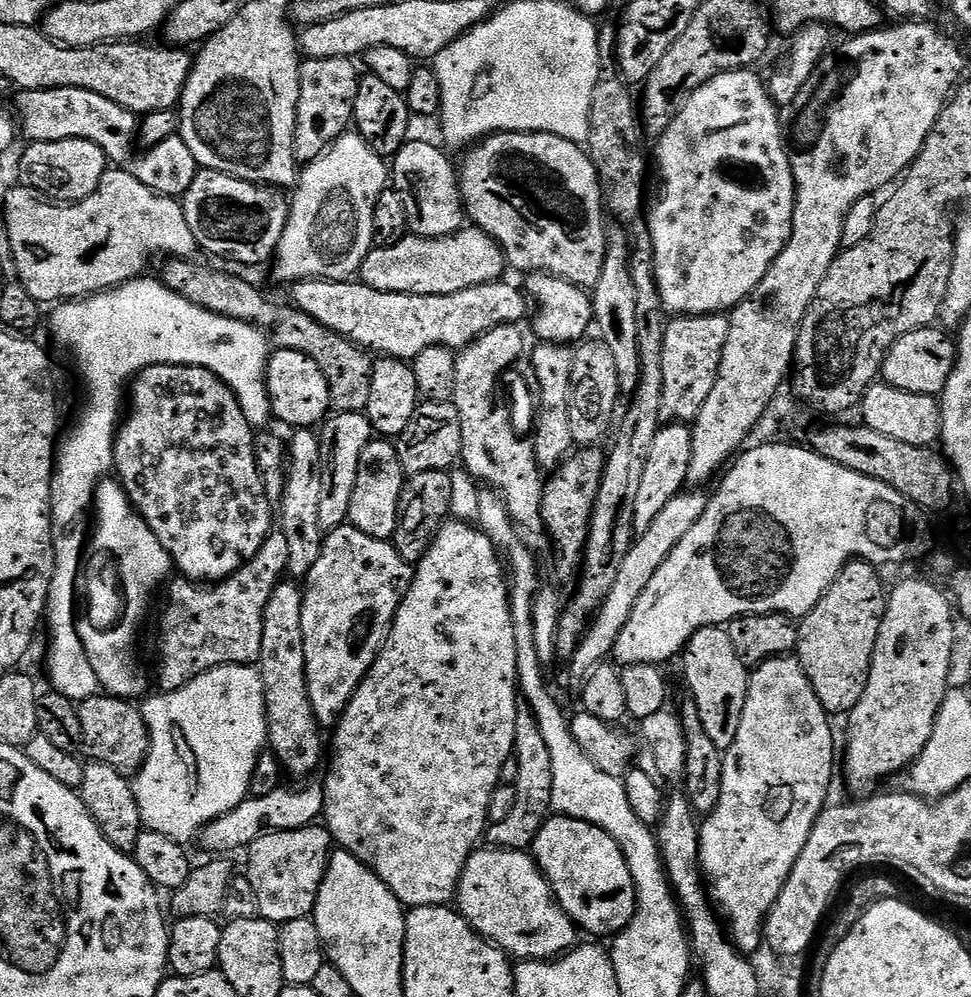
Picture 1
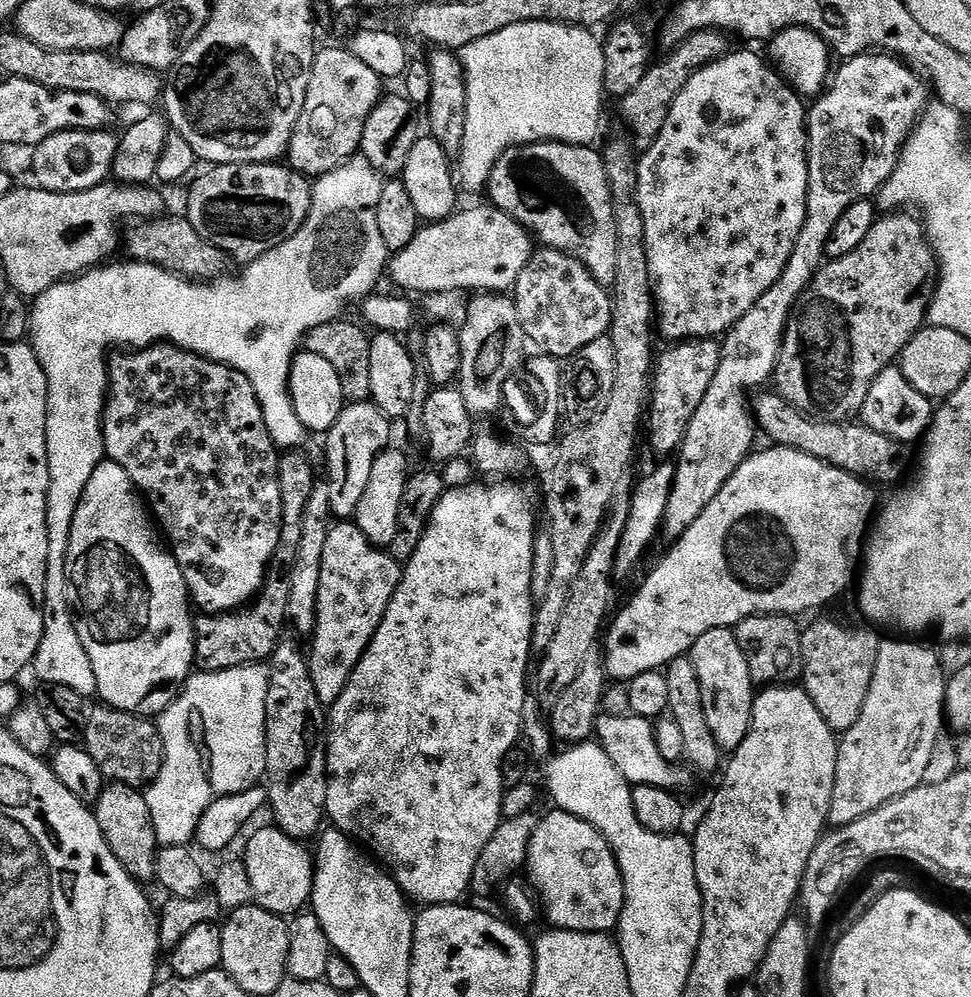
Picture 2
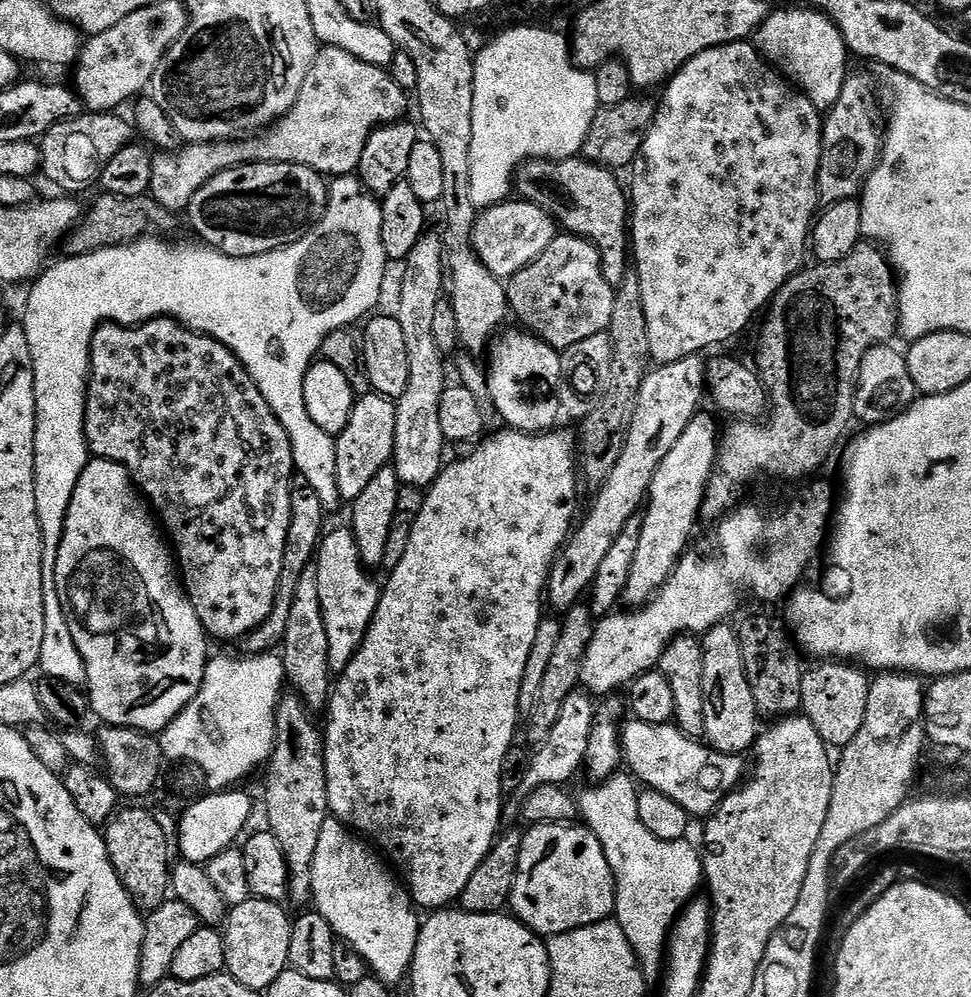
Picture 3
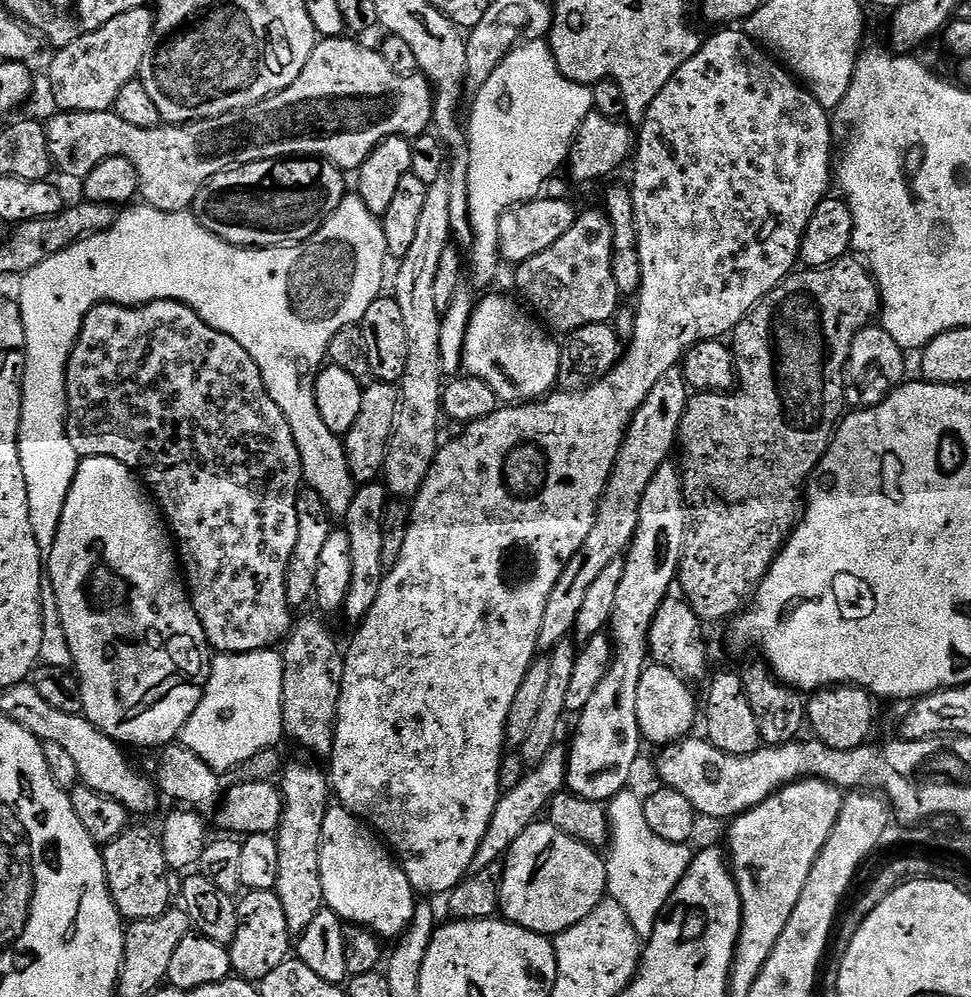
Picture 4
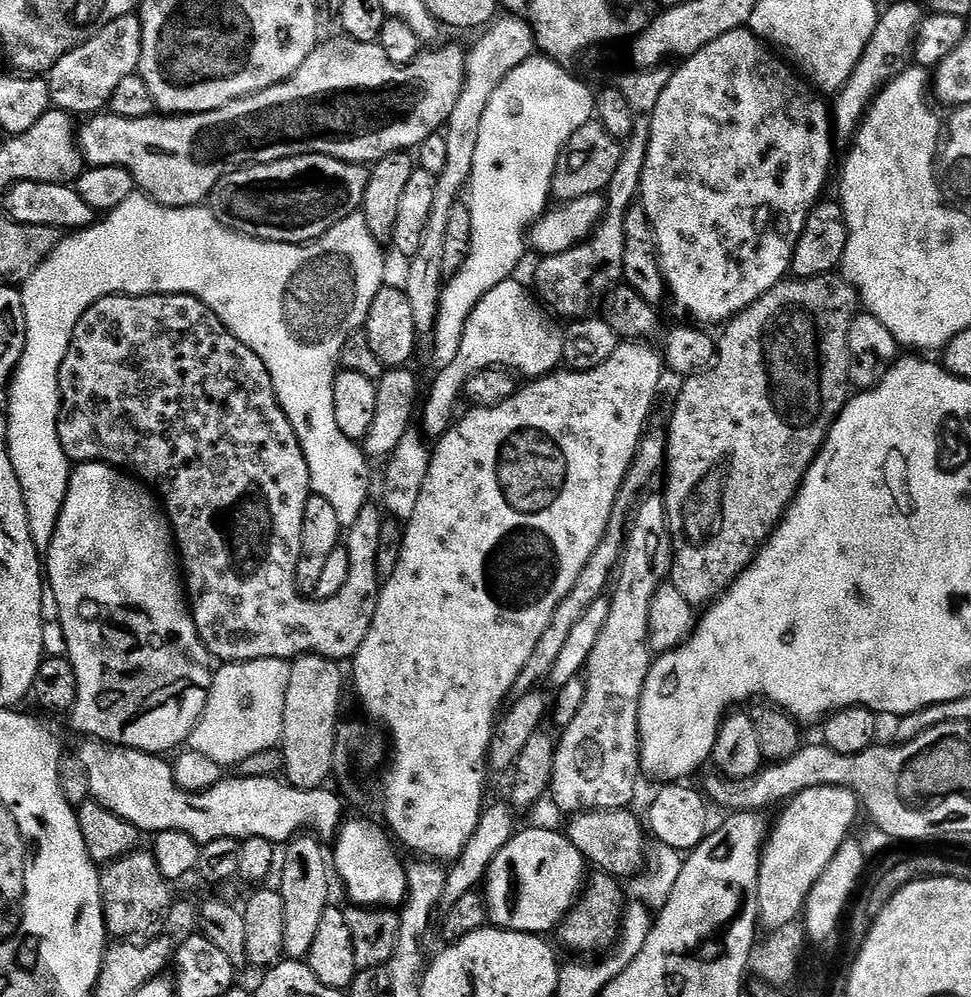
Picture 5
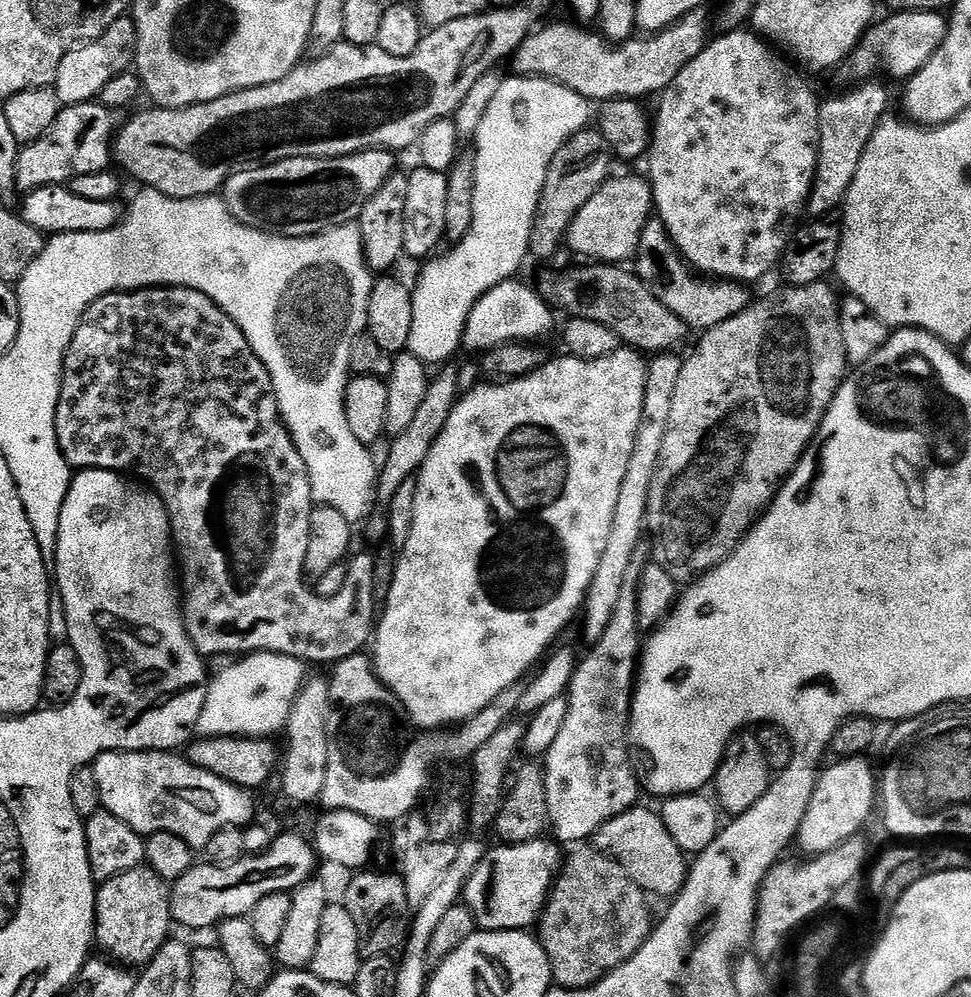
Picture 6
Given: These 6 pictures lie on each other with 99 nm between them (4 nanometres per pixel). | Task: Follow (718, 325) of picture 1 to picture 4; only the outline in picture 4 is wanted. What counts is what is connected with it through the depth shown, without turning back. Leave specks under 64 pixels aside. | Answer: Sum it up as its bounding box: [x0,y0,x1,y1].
[536,370,689,654]

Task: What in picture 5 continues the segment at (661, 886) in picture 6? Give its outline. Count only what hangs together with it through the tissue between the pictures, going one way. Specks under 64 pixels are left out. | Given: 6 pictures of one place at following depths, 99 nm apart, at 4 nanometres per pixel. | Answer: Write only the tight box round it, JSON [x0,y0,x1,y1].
[566,808,646,878]

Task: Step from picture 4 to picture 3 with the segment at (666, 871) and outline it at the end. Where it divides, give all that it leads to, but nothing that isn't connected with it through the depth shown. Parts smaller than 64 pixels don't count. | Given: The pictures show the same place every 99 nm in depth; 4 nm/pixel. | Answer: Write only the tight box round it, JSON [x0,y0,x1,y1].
[578,774,704,981]

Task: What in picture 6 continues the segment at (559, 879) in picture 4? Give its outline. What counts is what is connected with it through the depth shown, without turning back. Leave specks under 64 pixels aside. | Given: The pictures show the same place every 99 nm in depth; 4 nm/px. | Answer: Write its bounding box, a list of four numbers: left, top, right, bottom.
[463,838,562,932]

